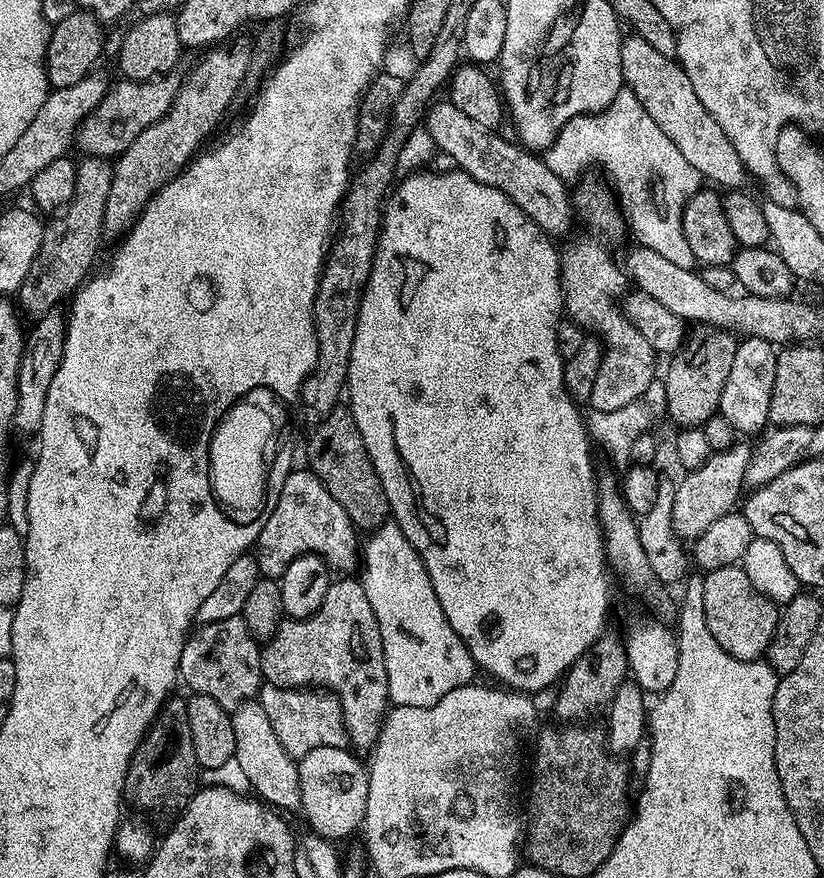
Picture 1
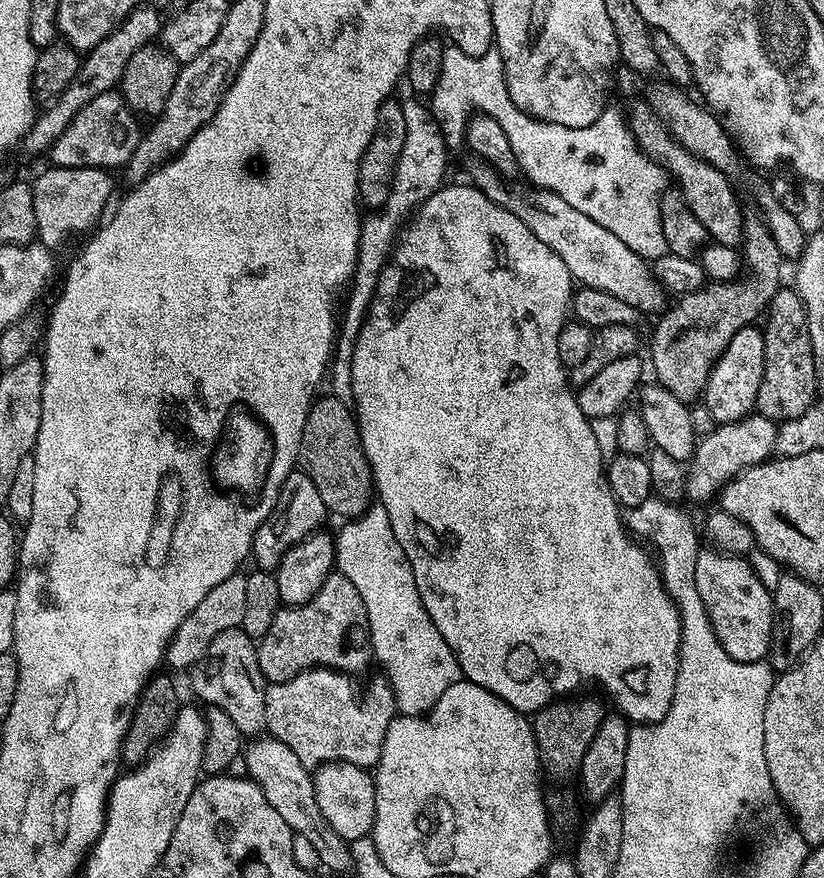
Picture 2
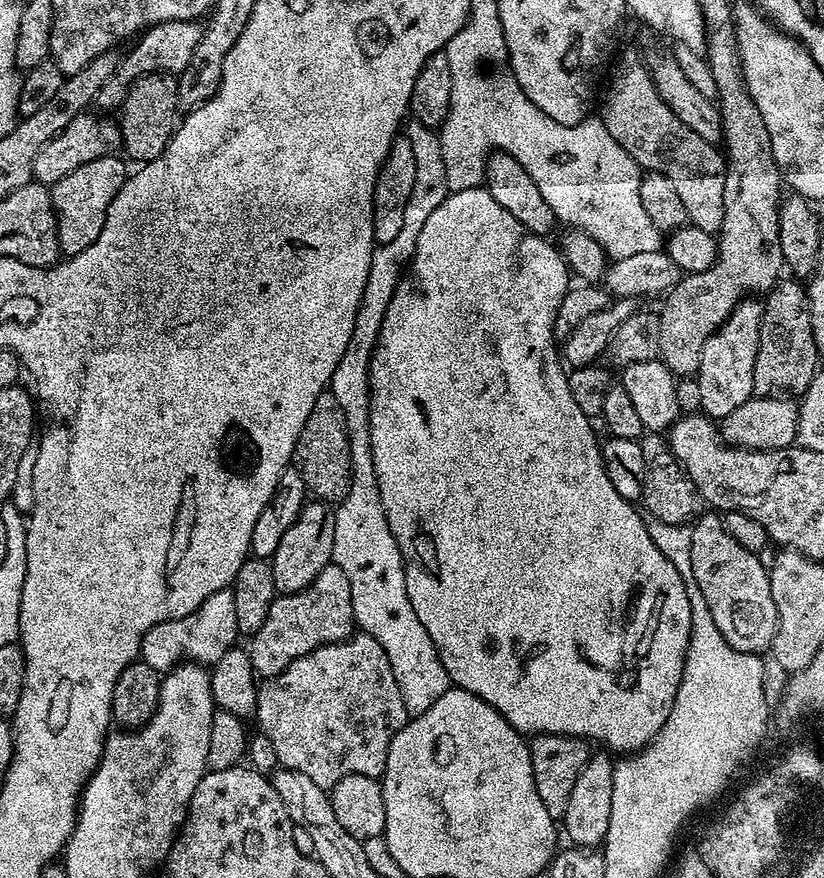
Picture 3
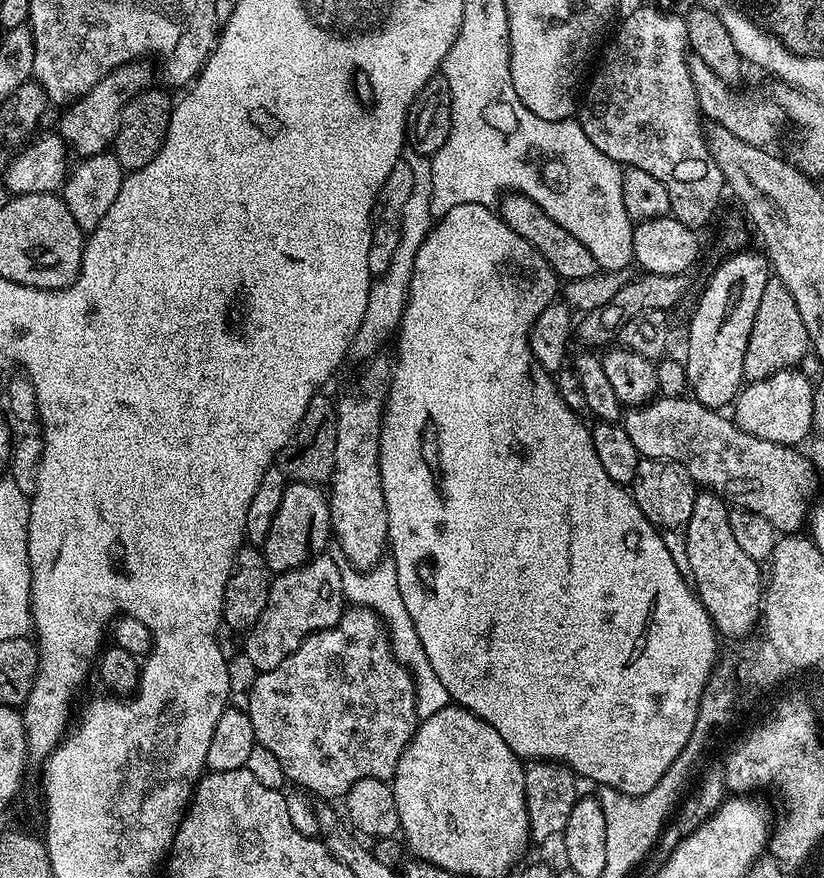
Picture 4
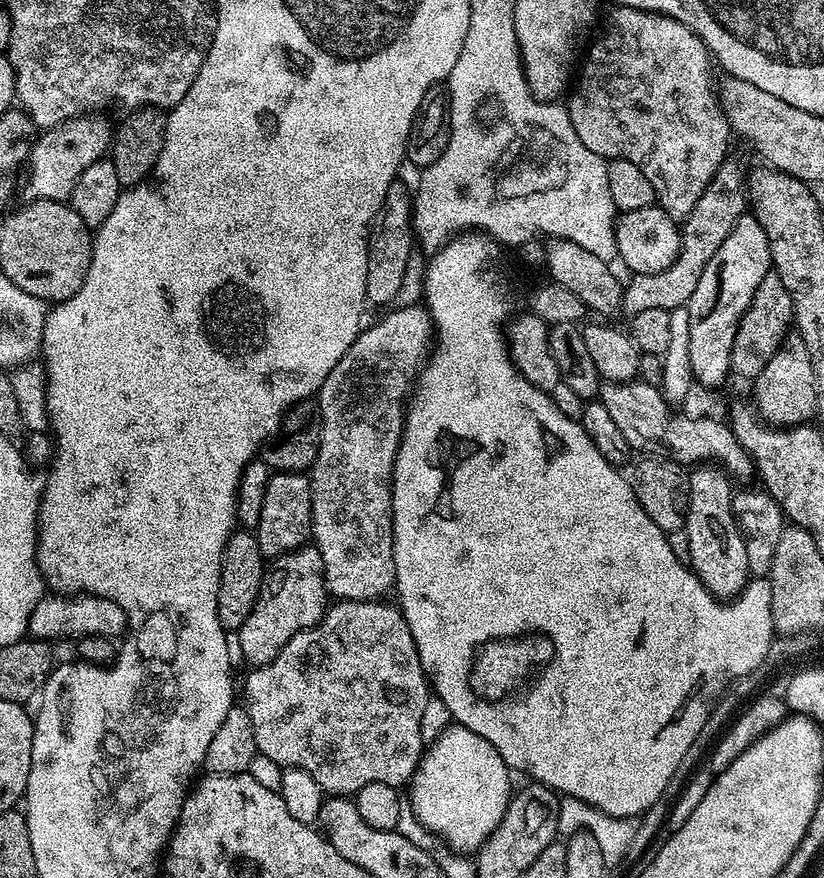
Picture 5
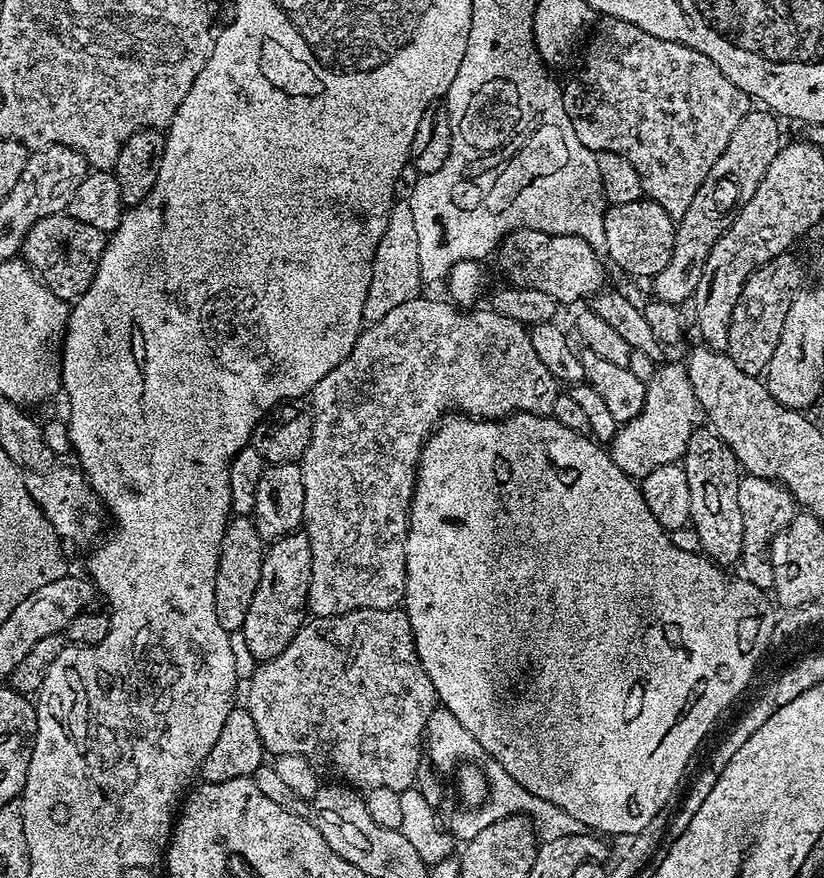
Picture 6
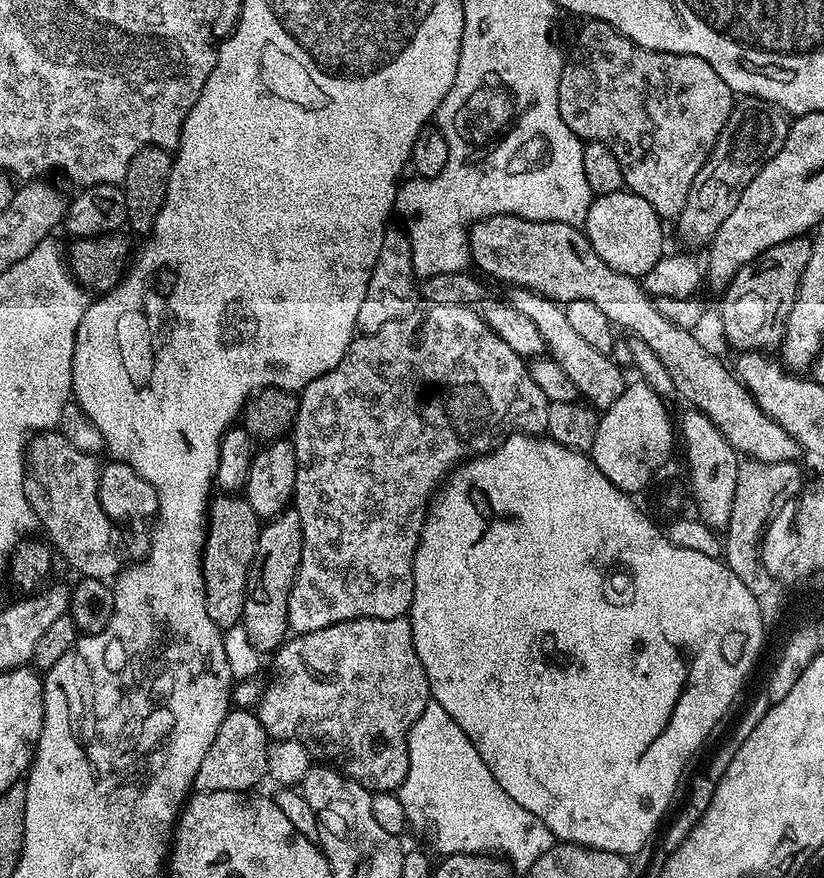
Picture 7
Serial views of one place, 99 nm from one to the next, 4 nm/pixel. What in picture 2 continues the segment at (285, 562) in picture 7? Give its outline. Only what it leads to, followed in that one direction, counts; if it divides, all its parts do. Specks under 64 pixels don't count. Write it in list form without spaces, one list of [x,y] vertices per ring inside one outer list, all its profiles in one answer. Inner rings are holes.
[[[333,570],[310,602],[284,606],[277,611],[270,630],[259,637],[256,653],[258,666],[268,684],[286,682],[309,668],[335,668],[337,672],[357,674],[374,660],[362,594],[358,594],[350,578]]]

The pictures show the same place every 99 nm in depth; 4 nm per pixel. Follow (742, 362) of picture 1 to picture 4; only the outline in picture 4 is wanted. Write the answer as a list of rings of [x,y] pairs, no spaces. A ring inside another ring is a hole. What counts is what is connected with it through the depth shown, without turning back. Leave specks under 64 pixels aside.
[[[741,250],[723,258],[712,272],[708,285],[700,292],[700,301],[688,324],[688,356],[683,357],[688,375],[688,388],[699,404],[724,410],[740,395],[745,383],[742,361],[746,358],[746,342],[754,330],[754,314],[762,302],[762,290],[770,279],[767,256],[759,251]]]

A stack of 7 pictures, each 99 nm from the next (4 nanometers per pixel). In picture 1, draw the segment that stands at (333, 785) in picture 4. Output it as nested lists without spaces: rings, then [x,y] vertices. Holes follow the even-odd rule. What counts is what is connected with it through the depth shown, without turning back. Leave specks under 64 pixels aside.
[[[264,682],[260,686],[258,702],[262,710],[266,710],[266,718],[270,718],[278,742],[282,742],[294,758],[310,754],[310,750],[318,750],[320,746],[342,748],[349,743],[340,700],[327,690],[279,688]]]

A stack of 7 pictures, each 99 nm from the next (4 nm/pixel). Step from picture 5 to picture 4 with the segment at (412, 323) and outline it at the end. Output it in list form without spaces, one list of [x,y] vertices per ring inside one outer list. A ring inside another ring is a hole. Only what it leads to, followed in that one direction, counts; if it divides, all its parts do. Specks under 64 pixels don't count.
[[[377,354],[373,356],[371,360],[367,361],[361,368],[364,369],[361,370],[360,377],[358,377],[340,397],[337,395],[334,400],[334,407],[336,410],[336,449],[334,450],[334,470],[332,471],[330,487],[327,489],[326,495],[328,497],[328,505],[330,506],[330,514],[332,515],[334,540],[335,543],[340,543],[340,548],[344,551],[345,557],[343,556],[343,559],[345,561],[348,559],[347,563],[357,570],[367,570],[385,559],[386,549],[389,547],[388,515],[386,514],[386,502],[384,501],[384,495],[382,494],[382,478],[380,477],[380,427],[384,421],[384,410],[388,402],[388,387],[390,386],[390,382],[394,375],[394,364],[389,357],[387,360],[387,358],[384,357],[384,354]]]

